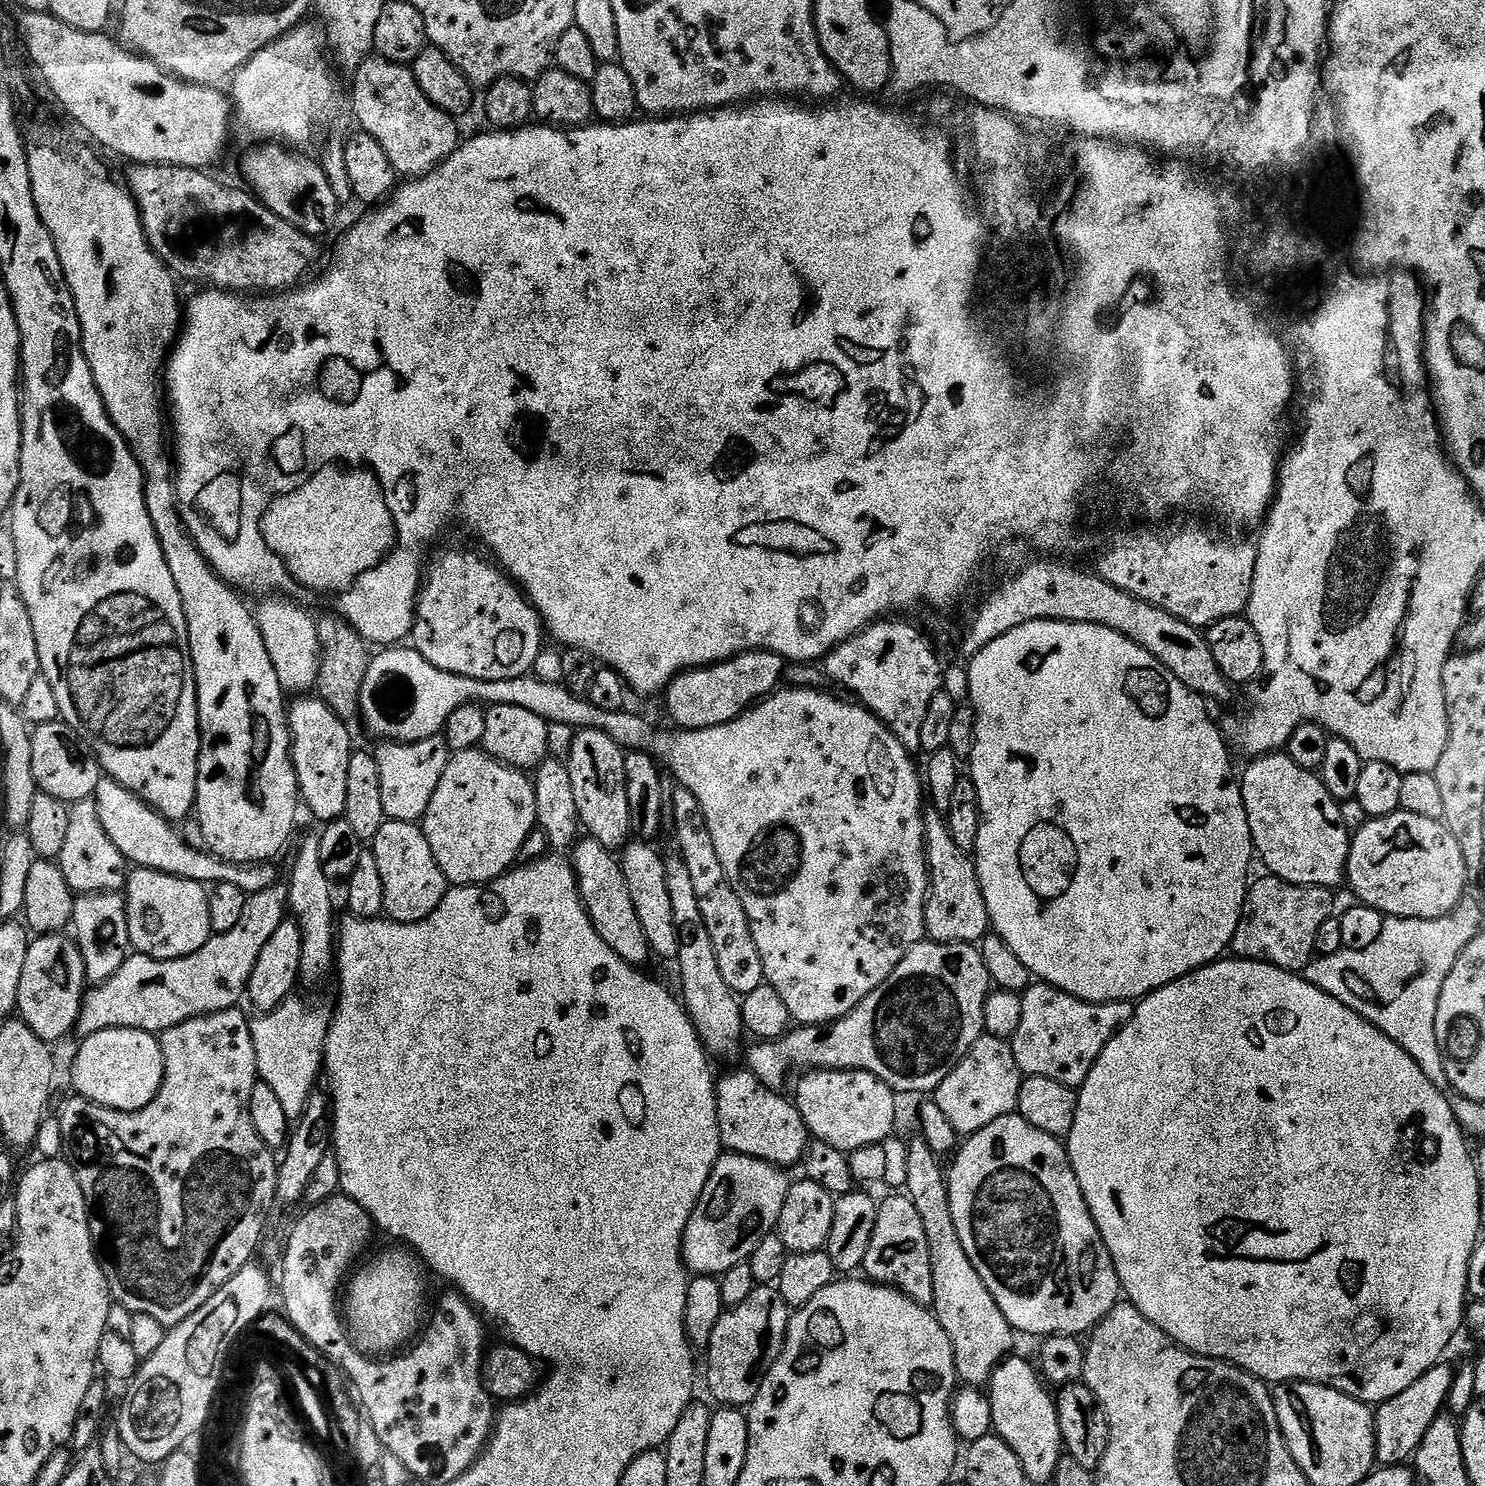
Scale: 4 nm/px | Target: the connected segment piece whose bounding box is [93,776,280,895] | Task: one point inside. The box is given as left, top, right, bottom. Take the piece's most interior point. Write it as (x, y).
(147, 840)

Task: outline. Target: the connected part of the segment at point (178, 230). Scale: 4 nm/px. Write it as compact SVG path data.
M132 164L129 169L126 187L136 200L136 205L140 211L140 221L144 223L144 233L148 239L148 245L160 255L160 259L177 277L183 278L185 276L188 280L197 280L200 286L207 286L209 289L222 292L279 294L297 287L305 279L303 276L311 270L312 263L316 260L317 241L306 235L305 232L300 232L294 226L290 226L290 222L278 218L278 214L274 214L265 204L260 203L251 191L245 190L243 192L240 188L227 188L226 185L219 184L214 177L208 176L212 174L207 171L198 168L181 168L179 164Z

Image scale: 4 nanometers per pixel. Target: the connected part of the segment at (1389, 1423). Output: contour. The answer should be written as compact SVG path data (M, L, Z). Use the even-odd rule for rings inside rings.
M1441 1362L1426 1370L1426 1374L1422 1374L1414 1386L1402 1390L1402 1394L1390 1398L1375 1409L1376 1459L1381 1465L1400 1466L1415 1457L1431 1424L1445 1411L1455 1378L1453 1365Z

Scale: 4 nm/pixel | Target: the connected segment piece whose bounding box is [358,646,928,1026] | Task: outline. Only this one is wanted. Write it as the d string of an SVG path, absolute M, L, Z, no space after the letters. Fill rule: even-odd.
M388 646L371 657L365 682L362 684L358 716L360 720L364 719L369 734L377 736L377 741L413 744L431 736L441 735L450 716L467 704L494 707L516 706L530 710L548 724L561 724L573 730L582 728L600 730L610 734L610 738L614 738L614 742L618 742L625 750L649 752L661 765L666 766L679 787L690 790L690 794L698 798L698 806L706 818L706 830L710 830L714 850L718 850L718 862L722 862L724 876L734 890L734 894L738 894L738 902L742 902L742 910L746 910L746 918L750 922L750 930L754 934L754 942L762 958L765 981L771 988L778 990L782 1002L786 1002L786 1010L790 1010L792 1019L797 1025L827 1026L853 1012L878 985L886 982L886 978L890 978L890 974L898 966L898 962L902 962L904 955L925 939L924 903L928 901L928 855L924 852L926 792L922 787L921 773L918 768L916 772L915 766L912 765L912 760L908 757L911 756L909 749L903 747L900 741L892 735L883 720L873 716L859 703L847 704L846 701L839 700L836 696L828 695L832 694L814 687L784 686L773 692L771 696L759 701L755 707L745 712L743 716L739 716L737 720L731 720L722 726L693 732L687 730L672 730L672 733L659 732L658 729L651 728L646 721L639 720L634 713L628 712L629 710L599 708L591 704L587 698L574 695L570 689L564 687L563 683L541 680L535 674L501 680L475 680L439 669L417 652L415 647Z

